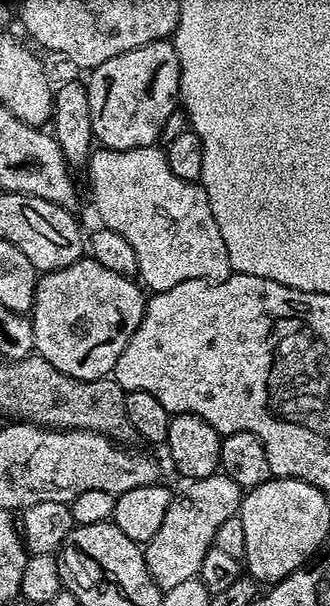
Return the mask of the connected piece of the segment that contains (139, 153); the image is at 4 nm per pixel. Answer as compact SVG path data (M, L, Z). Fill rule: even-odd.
M159 146L135 147L125 151L93 150L88 157L87 171L99 222L114 229L114 233L122 233L122 237L134 245L134 253L138 257L138 279L149 292L174 289L174 285L182 281L219 281L233 274L230 257L226 253L226 241L222 241L222 233L218 233L218 221L214 221L203 186L199 182L187 183L178 177L178 173L170 169L167 154Z

